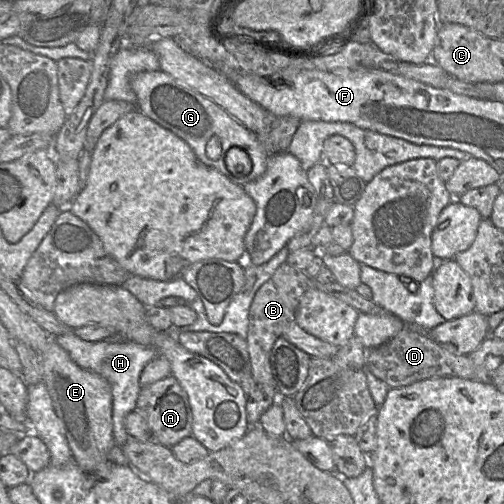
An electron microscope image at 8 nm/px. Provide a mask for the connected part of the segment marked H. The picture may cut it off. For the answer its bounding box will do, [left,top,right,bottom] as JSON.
[54,332,159,464]

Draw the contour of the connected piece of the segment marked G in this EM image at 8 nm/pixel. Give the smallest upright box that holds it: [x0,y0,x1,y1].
[131,70,270,186]

